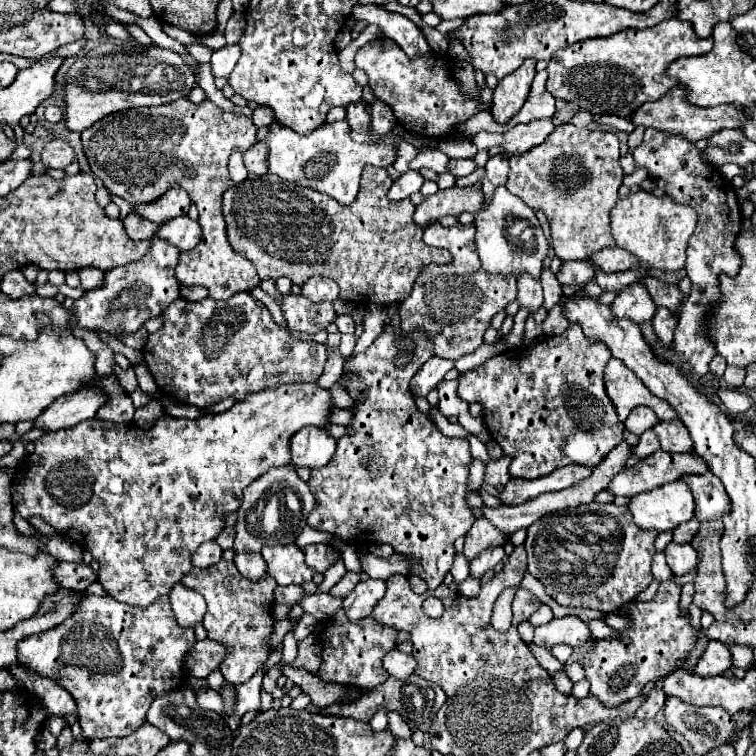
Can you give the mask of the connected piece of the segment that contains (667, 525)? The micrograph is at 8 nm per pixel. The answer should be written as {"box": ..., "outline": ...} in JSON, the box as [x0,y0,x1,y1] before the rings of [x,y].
{"box":[630,480,694,530],"outline":[[[682,480],[658,486],[652,492],[636,494],[630,500],[630,512],[636,526],[672,530],[694,516],[694,498],[688,484]]]}

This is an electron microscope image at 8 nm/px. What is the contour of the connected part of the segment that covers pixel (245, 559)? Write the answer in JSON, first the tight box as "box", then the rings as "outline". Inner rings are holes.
{"box":[234,550,266,580],"outline":[[[244,550],[234,556],[234,564],[240,570],[240,574],[248,580],[260,580],[262,576],[266,576],[266,562],[260,552]]]}

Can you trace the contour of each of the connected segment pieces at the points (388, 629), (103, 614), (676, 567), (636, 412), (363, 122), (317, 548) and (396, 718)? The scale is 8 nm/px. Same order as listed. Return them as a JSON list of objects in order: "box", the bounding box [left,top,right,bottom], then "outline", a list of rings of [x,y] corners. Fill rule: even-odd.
[{"box":[316,608,396,691],"outline":[[[340,608],[332,618],[328,618],[326,628],[318,634],[318,642],[322,646],[322,664],[316,676],[326,682],[336,680],[340,684],[354,684],[370,691],[388,678],[388,672],[382,668],[382,658],[388,650],[396,648],[396,636],[396,628],[376,622],[372,616],[352,622]]]},{"box":[18,596,196,740],"outline":[[[86,596],[86,598],[80,602],[76,614],[74,614],[72,618],[68,618],[64,624],[60,624],[60,626],[56,626],[56,628],[52,628],[52,630],[46,630],[46,632],[42,632],[42,634],[38,634],[38,636],[26,638],[24,642],[20,642],[20,646],[18,646],[18,662],[24,664],[24,666],[28,666],[30,670],[42,674],[42,676],[48,676],[48,678],[56,680],[62,688],[66,688],[66,690],[72,694],[72,698],[76,700],[76,706],[78,706],[78,722],[80,722],[80,728],[82,728],[82,736],[84,736],[86,740],[96,740],[96,738],[108,738],[106,734],[124,734],[124,736],[128,736],[128,734],[132,734],[136,728],[140,728],[142,724],[146,724],[146,710],[148,710],[148,706],[150,706],[150,702],[152,702],[150,692],[156,690],[158,694],[162,694],[162,692],[176,690],[178,686],[182,686],[182,682],[184,682],[182,660],[184,660],[186,652],[188,652],[194,644],[196,644],[194,630],[182,630],[182,626],[176,624],[174,614],[172,614],[172,608],[170,608],[170,602],[168,602],[168,596],[158,598],[158,600],[156,600],[152,606],[148,606],[148,608],[128,606],[128,604],[116,602],[112,596],[104,596],[104,598],[100,598],[100,596]]]},{"box":[664,542,696,576],"outline":[[[670,542],[666,546],[664,554],[666,554],[668,566],[672,568],[672,572],[676,576],[684,576],[684,574],[688,574],[696,566],[696,550],[690,544]]]},{"box":[626,406,660,436],"outline":[[[636,406],[636,408],[630,412],[630,416],[626,418],[626,428],[628,428],[632,434],[640,436],[642,432],[654,428],[656,422],[660,422],[660,418],[656,418],[656,414],[654,414],[652,408],[648,408],[648,406]]]},{"box":[348,102,370,132],"outline":[[[356,102],[348,106],[348,124],[352,130],[362,130],[362,132],[370,128],[370,116],[364,102]]]},{"box":[304,544,340,574],"outline":[[[310,544],[304,548],[304,554],[306,554],[306,564],[320,574],[324,574],[336,562],[336,558],[340,558],[340,554],[334,552],[330,544]]]},{"box":[388,711,412,738],"outline":[[[398,711],[388,713],[388,728],[399,738],[411,738],[412,732]]]}]

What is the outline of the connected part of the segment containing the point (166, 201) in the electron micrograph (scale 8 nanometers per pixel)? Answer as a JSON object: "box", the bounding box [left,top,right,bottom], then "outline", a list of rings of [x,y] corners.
{"box":[134,188,190,224],"outline":[[[172,188],[168,190],[168,194],[160,196],[156,202],[152,204],[140,204],[140,206],[134,206],[134,212],[142,214],[144,218],[148,218],[150,222],[156,222],[156,224],[164,224],[166,220],[170,218],[176,218],[176,216],[184,216],[188,214],[188,208],[190,208],[190,196],[184,188]]]}

